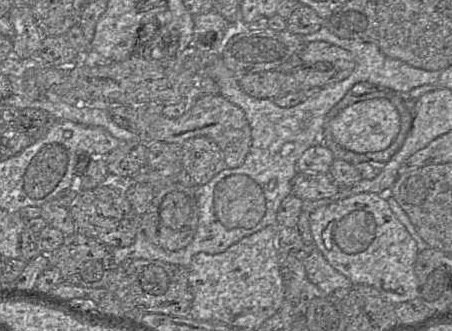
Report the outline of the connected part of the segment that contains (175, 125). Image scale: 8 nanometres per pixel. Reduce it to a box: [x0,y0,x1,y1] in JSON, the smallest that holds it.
[148,93,251,168]

